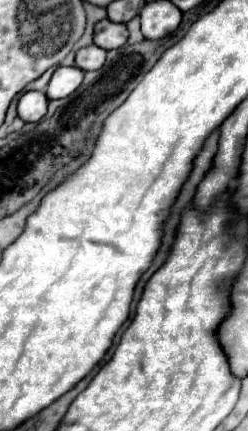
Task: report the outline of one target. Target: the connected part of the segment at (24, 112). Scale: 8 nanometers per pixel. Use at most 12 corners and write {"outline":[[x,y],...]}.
{"outline":[[26,92],[18,102],[24,122],[44,118],[48,98],[42,92]]}

